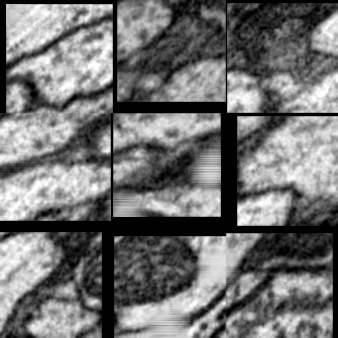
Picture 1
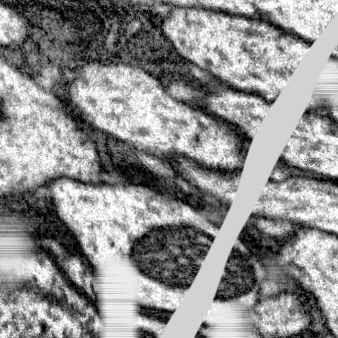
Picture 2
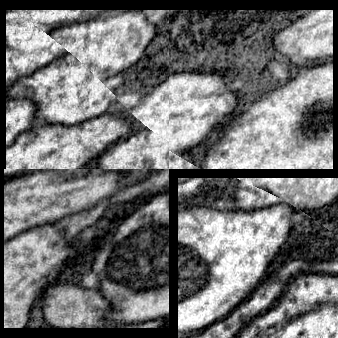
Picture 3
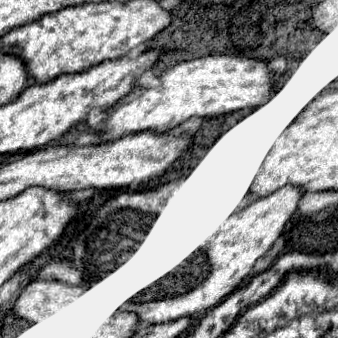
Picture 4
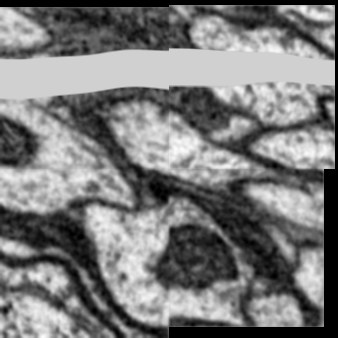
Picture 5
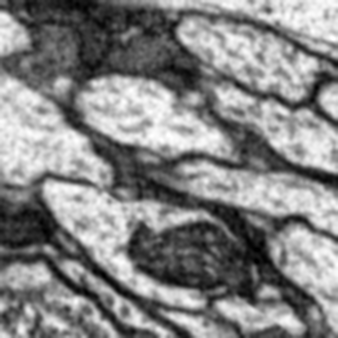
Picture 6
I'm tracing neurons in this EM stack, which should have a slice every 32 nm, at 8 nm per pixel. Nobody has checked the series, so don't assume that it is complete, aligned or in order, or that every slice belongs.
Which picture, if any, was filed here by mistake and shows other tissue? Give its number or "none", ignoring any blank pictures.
none

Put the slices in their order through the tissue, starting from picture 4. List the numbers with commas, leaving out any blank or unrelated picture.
4, 6, 1, 2, 3, 5

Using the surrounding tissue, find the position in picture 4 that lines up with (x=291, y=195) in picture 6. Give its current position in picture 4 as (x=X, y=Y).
(x=41, y=170)

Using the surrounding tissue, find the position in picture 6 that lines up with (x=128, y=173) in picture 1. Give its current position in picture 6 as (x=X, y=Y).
(x=214, y=187)

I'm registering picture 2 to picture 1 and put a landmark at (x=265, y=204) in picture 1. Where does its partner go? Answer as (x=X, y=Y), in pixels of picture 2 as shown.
(x=72, y=191)

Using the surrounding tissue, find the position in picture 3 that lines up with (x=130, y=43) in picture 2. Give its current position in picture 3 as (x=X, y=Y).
(x=185, y=49)

